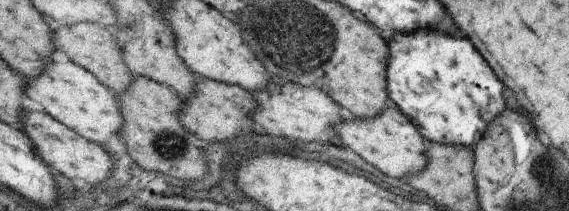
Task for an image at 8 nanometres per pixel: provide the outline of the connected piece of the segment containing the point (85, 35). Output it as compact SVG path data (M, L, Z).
M81 22L74 26L63 27L52 31L53 47L63 52L71 63L90 72L95 80L98 80L104 87L107 87L115 95L125 92L131 82L131 74L123 64L121 50L115 44L115 38L109 29L95 23Z

